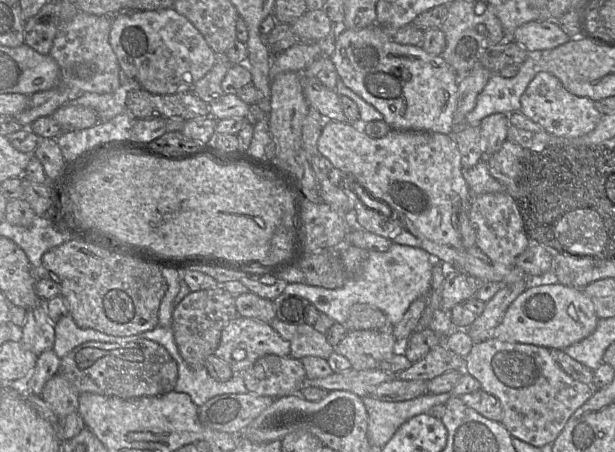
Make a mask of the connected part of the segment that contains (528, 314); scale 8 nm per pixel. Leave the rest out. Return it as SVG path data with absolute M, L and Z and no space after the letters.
M541 284L528 287L513 301L494 330L493 339L563 350L591 335L597 323L594 304L582 289Z

